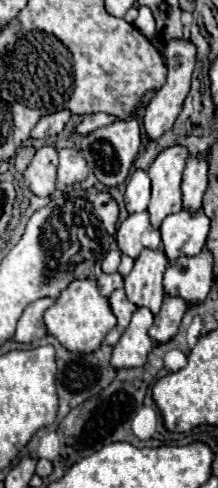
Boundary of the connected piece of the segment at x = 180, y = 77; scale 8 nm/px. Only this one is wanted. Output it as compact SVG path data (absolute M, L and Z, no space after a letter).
M186 38L168 40L168 42L164 42L162 50L164 50L164 56L166 56L166 62L168 62L168 80L156 92L156 96L150 100L150 104L146 106L146 114L144 114L144 128L146 128L146 132L152 140L160 138L166 130L170 130L174 120L178 118L180 108L182 108L182 104L184 104L184 100L190 92L190 78L192 78L192 70L194 70L194 64L196 64L196 46Z

